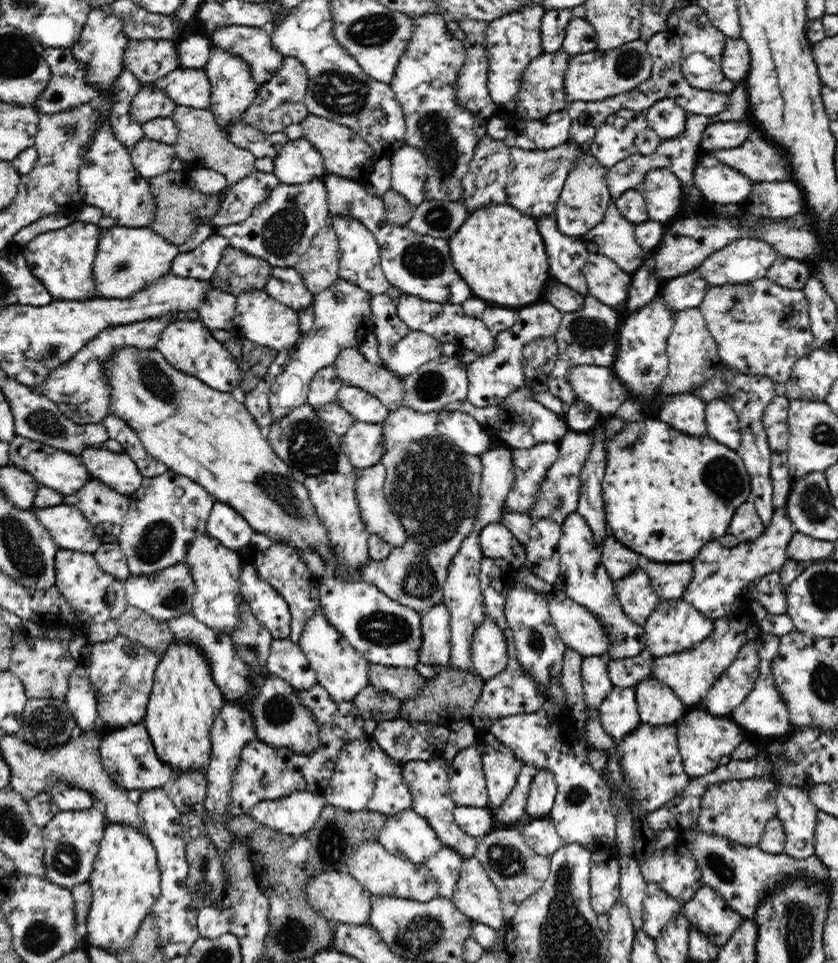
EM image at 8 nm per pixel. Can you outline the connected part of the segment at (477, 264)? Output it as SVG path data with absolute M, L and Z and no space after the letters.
M506 204L487 205L468 212L464 222L448 236L450 260L458 275L468 283L474 297L504 307L521 308L541 301L542 288L552 277L548 272L548 261L542 237L538 233L534 218Z

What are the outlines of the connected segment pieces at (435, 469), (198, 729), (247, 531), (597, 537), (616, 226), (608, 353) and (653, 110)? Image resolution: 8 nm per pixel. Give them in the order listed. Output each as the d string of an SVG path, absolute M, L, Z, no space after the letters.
M404 405L404 408L388 414L381 424L385 446L380 462L386 472L384 497L392 514L407 525L408 537L403 546L391 548L390 554L384 560L368 558L362 566L344 570L344 577L348 577L346 582L370 583L386 597L417 613L442 603L449 564L454 554L458 553L462 542L474 530L475 512L479 505L479 490L482 483L483 465L479 456L463 453L455 443L440 435L437 431L438 418L438 411L420 413Z
M175 642L168 647L155 670L143 723L158 762L172 767L175 775L188 771L204 772L210 764L210 731L224 705L204 653L192 643Z
M214 502L205 526L205 534L218 540L222 546L232 551L239 552L245 546L249 546L252 534L257 534L246 521L232 507L221 502Z
M600 424L591 432L596 437L596 444L580 472L580 496L576 512L586 520L593 531L594 545L597 550L609 535L604 499L602 499L602 480L605 474L604 449L607 444L603 438L603 426Z
M611 196L602 222L580 238L589 252L610 258L620 270L632 274L642 264L646 251L634 236L635 224L620 214L615 206L616 200Z
M582 294L582 308L574 312L564 312L560 326L553 335L554 343L556 343L556 362L551 368L552 372L545 377L550 394L570 406L577 400L567 379L572 367L578 365L611 367L618 352L620 324L622 324L622 319L616 309L600 303L598 299L588 294Z
M660 98L646 110L647 126L657 132L661 139L678 136L684 132L686 112L670 98Z

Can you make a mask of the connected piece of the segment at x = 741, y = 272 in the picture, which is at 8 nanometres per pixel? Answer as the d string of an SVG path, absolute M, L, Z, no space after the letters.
M750 237L734 240L717 250L712 256L706 258L699 264L697 270L701 277L706 280L709 286L718 286L722 284L744 284L753 280L758 280L766 276L766 272L772 266L772 263L779 257L779 252L773 244L768 244L760 238Z

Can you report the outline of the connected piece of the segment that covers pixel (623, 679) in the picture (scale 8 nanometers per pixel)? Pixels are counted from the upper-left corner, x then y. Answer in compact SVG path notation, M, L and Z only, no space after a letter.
M642 648L636 656L612 658L606 662L606 671L613 687L633 688L652 674L655 656L646 648Z

